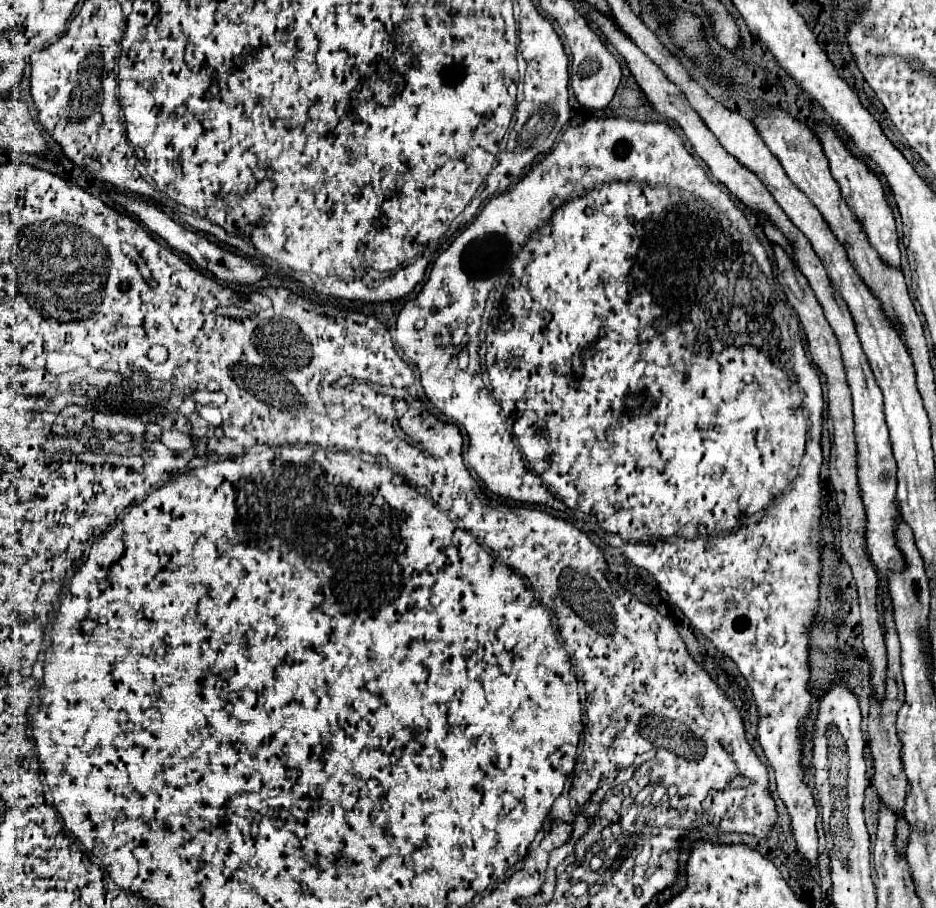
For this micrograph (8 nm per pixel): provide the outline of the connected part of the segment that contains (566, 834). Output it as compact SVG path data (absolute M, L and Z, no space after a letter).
M557 823L552 827L551 834L554 837L554 848L561 846L564 844L571 836L573 831L572 825L569 823Z

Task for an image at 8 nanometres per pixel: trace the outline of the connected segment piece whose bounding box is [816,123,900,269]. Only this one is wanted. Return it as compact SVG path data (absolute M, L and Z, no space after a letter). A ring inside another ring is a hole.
M818 123L816 125L816 135L822 141L824 153L830 161L832 177L840 185L840 191L842 191L848 207L852 207L852 211L856 211L856 217L860 219L860 225L864 227L864 233L868 235L868 241L872 243L872 247L876 251L880 251L880 257L884 259L884 263L888 263L890 267L900 269L900 245L898 245L896 221L894 221L892 209L888 207L888 203L884 199L884 191L882 191L882 185L880 185L878 177L844 147L844 143L836 137L836 133L830 127L826 127L824 123Z

